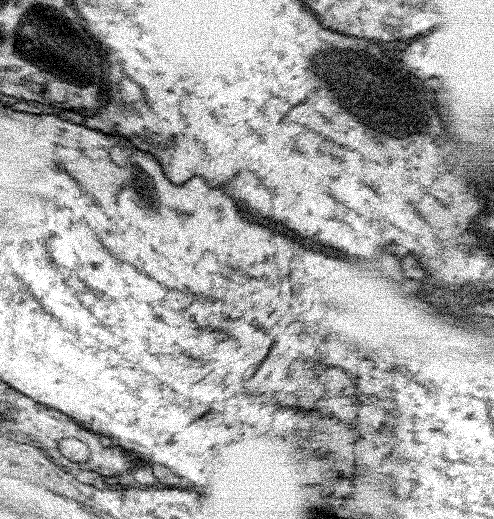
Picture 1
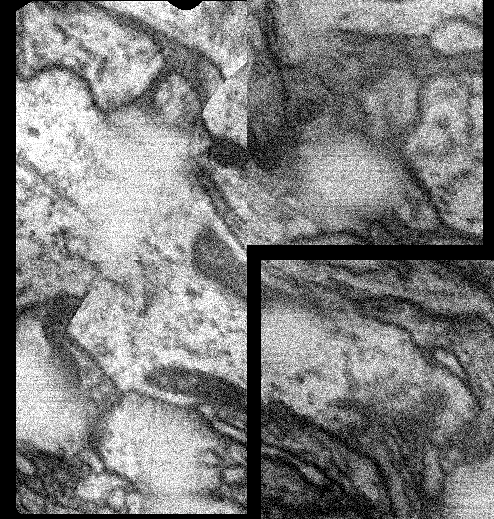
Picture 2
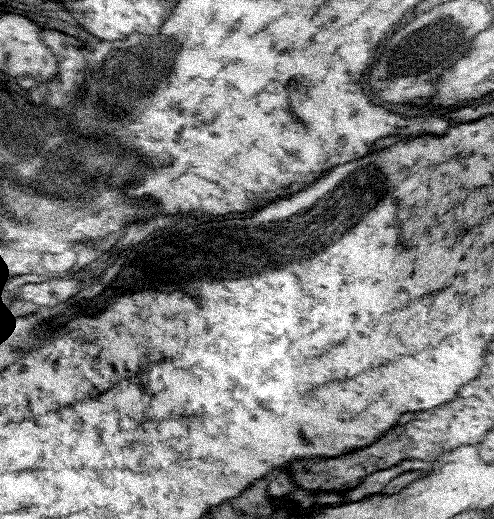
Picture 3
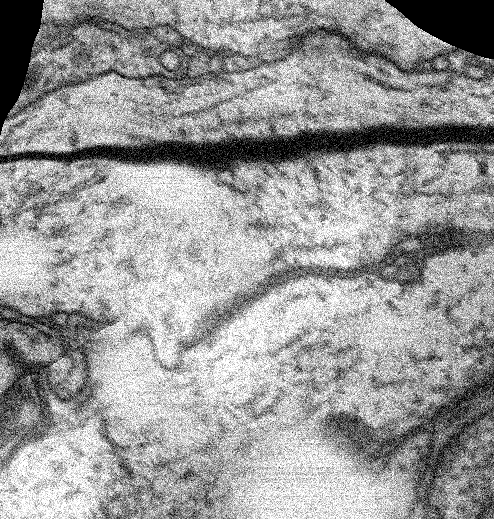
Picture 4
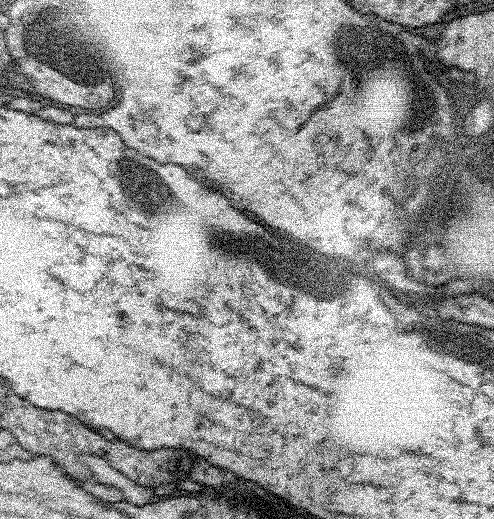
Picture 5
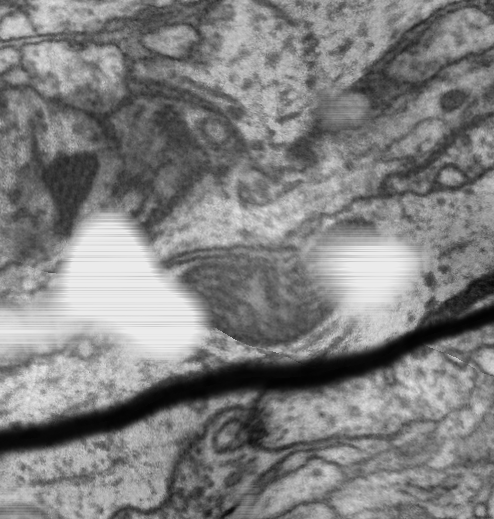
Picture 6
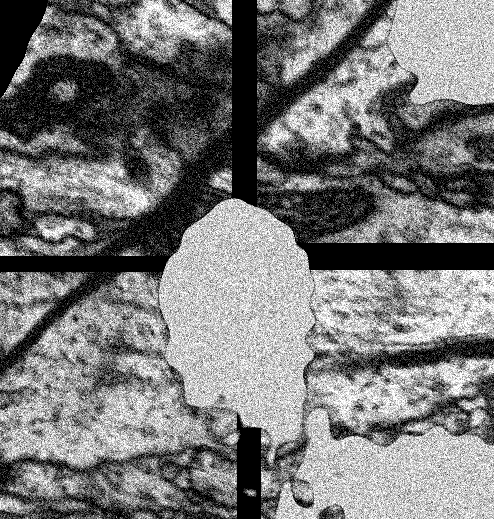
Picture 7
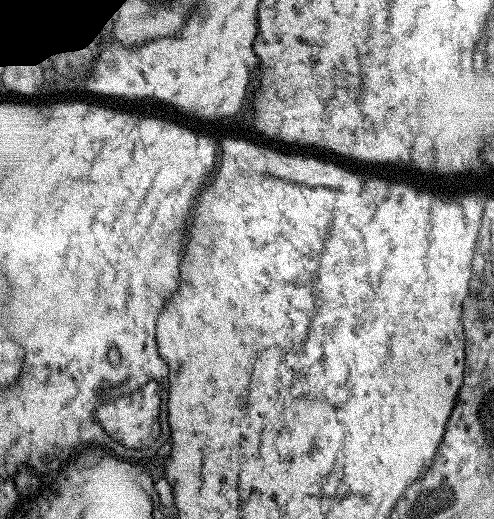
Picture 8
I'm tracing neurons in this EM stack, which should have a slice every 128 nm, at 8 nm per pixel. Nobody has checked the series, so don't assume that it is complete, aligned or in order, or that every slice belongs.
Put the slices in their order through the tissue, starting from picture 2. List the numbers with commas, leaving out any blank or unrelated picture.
2, 6, 7, 3, 5, 1, 4, 8

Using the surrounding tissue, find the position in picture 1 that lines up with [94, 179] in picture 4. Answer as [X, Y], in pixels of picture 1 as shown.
[91, 270]

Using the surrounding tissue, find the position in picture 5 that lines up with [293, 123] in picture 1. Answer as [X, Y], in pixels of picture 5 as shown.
[319, 122]

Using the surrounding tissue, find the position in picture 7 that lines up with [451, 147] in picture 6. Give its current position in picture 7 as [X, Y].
[465, 175]

